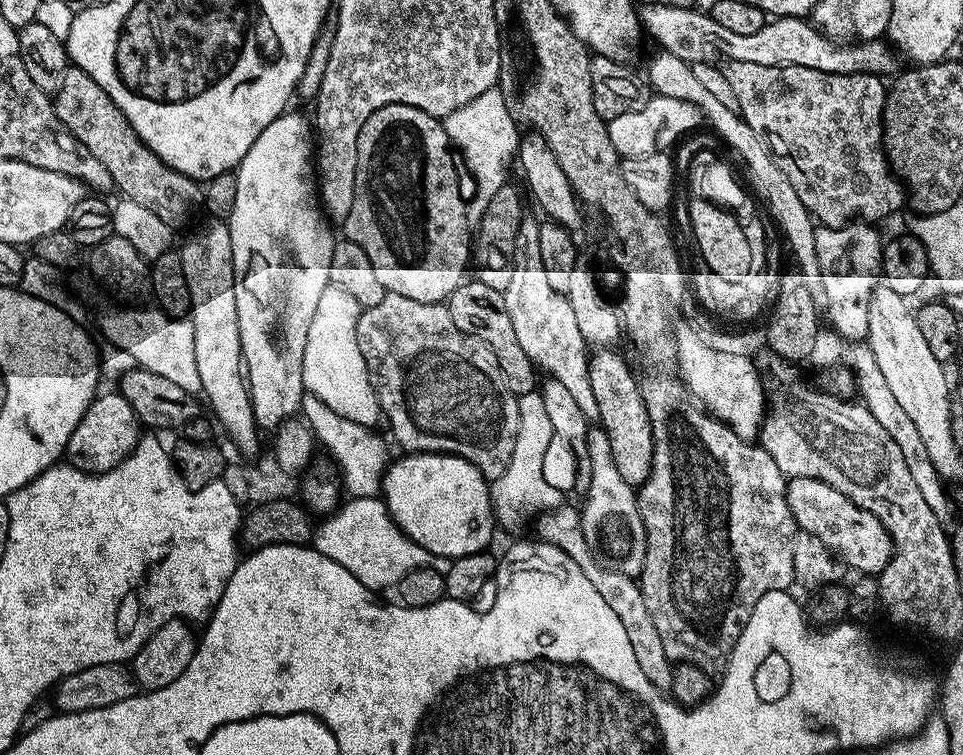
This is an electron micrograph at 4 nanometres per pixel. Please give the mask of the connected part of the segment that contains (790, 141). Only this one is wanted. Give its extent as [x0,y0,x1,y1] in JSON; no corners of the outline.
[723,61,906,228]

